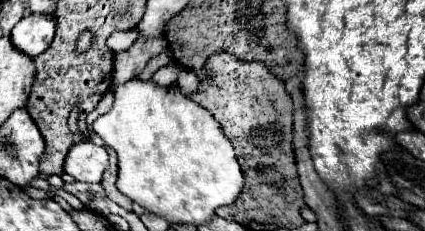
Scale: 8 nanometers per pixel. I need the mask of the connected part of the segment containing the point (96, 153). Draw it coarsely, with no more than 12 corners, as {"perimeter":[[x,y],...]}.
{"perimeter":[[92,142],[72,146],[64,172],[100,182],[108,152]]}

